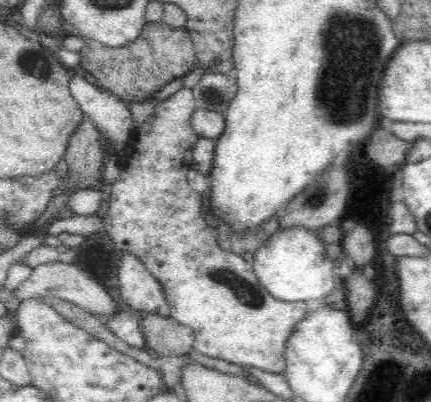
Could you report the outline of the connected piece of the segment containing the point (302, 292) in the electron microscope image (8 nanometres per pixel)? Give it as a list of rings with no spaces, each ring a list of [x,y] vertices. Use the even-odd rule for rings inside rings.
[[[295,226],[294,228],[280,228],[275,234],[269,236],[259,248],[254,252],[252,261],[253,270],[262,288],[269,291],[271,296],[283,302],[299,302],[307,300],[324,300],[332,294],[335,288],[335,270],[336,263],[327,257],[325,243],[316,235],[315,231],[311,232],[306,228]]]

